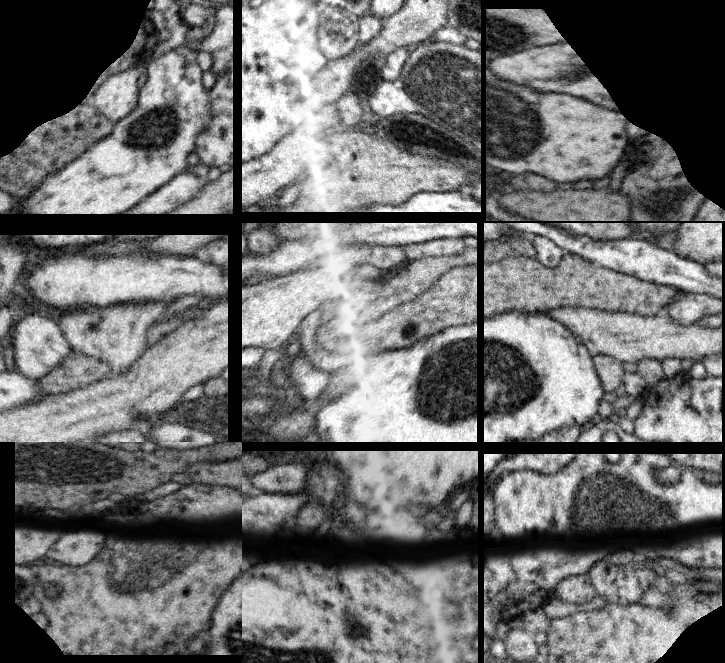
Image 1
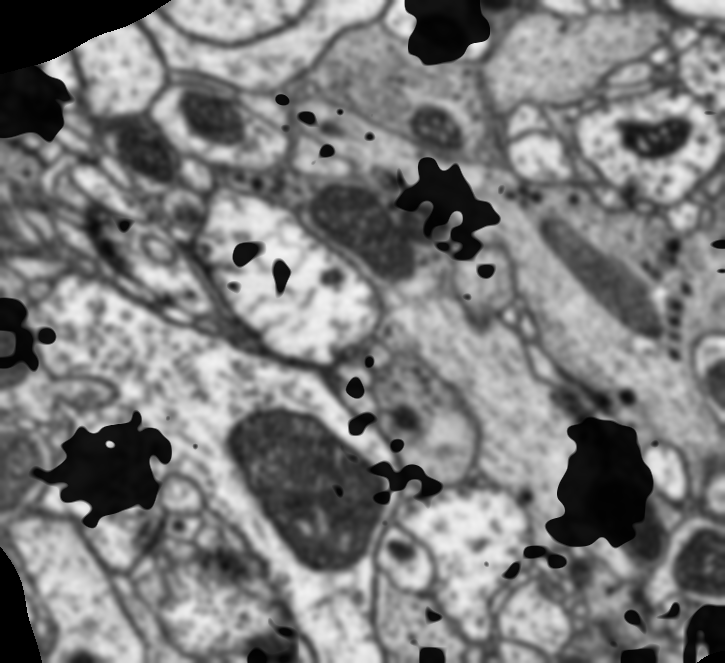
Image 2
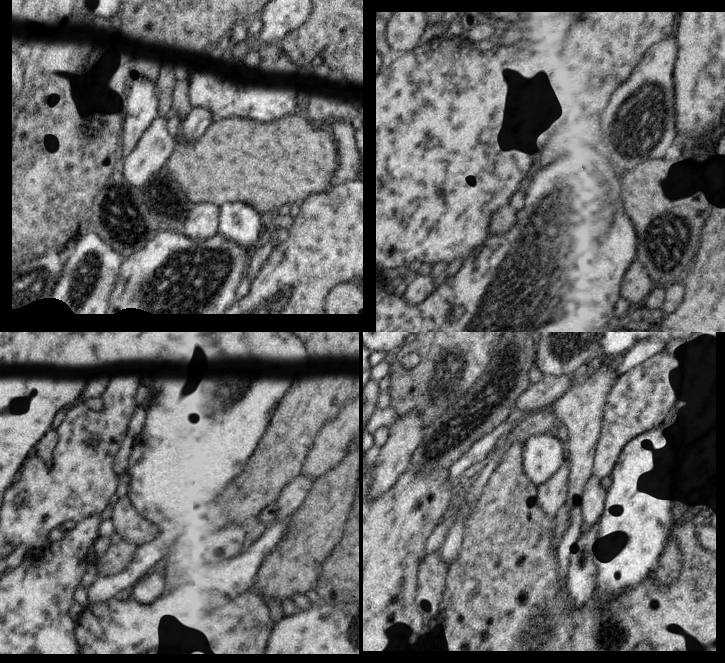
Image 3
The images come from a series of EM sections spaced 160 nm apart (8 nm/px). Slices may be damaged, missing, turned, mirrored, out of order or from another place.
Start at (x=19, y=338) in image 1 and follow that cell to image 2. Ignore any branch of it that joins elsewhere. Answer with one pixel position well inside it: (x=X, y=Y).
(x=667, y=470)

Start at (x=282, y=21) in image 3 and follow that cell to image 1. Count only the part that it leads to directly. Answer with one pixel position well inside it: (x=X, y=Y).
(x=116, y=96)

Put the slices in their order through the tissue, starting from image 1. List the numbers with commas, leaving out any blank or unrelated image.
1, 3, 2

